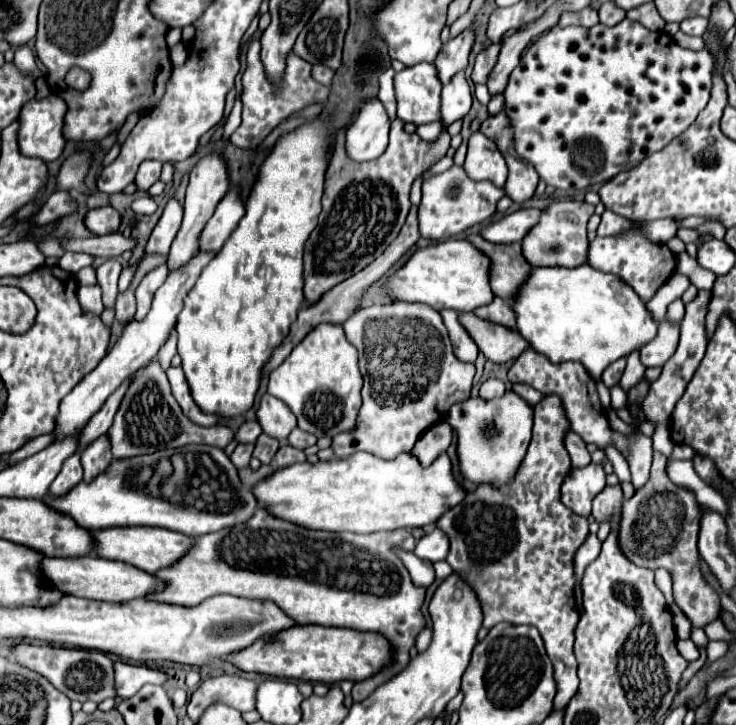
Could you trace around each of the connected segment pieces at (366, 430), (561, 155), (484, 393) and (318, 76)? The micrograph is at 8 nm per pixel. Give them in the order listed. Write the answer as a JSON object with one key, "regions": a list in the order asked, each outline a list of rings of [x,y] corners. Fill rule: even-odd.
{"regions":[[[[402,301],[376,303],[358,309],[344,323],[344,331],[360,353],[364,387],[356,427],[332,439],[332,451],[338,459],[346,459],[358,451],[394,459],[410,451],[416,439],[442,419],[454,403],[470,397],[474,365],[456,359],[442,317],[432,307]]],[[[624,19],[614,27],[606,27],[602,23],[586,29],[586,27],[552,27],[546,31],[546,35],[540,35],[526,51],[522,53],[520,65],[512,71],[510,83],[504,91],[504,113],[508,115],[510,123],[514,123],[514,147],[522,159],[534,165],[538,171],[540,179],[546,181],[546,185],[552,185],[556,189],[588,189],[594,185],[604,185],[608,183],[610,177],[638,165],[646,155],[660,151],[666,147],[676,135],[682,135],[698,117],[698,113],[706,107],[712,91],[712,73],[714,73],[714,61],[712,55],[702,49],[702,51],[690,51],[682,49],[668,33],[664,31],[650,31],[644,25]]],[[[488,379],[480,387],[480,397],[482,399],[496,399],[504,395],[504,383],[498,379]]],[[[314,65],[314,67],[312,67],[312,77],[314,77],[318,83],[330,87],[332,77],[334,77],[334,71],[328,69],[328,67],[322,67],[322,65]]]]}

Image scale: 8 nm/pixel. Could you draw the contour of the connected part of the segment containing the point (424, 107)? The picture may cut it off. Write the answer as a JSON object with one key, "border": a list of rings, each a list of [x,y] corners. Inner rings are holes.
{"border":[[[418,63],[406,67],[394,77],[398,118],[404,123],[430,123],[440,121],[440,89],[438,71],[434,63]]]}

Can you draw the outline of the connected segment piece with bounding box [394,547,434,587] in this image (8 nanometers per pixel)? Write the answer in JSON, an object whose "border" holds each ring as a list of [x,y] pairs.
{"border":[[[394,547],[394,551],[402,559],[404,567],[410,571],[410,577],[412,577],[414,585],[428,587],[434,581],[434,567],[432,567],[430,561],[424,561],[424,559],[416,557],[412,551],[400,551],[400,547]]]}

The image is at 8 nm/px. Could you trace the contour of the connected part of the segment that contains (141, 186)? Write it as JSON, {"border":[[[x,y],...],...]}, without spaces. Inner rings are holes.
{"border":[[[146,161],[146,163],[142,163],[138,173],[136,173],[136,181],[134,181],[138,191],[148,191],[160,179],[160,169],[162,169],[160,161]]]}

